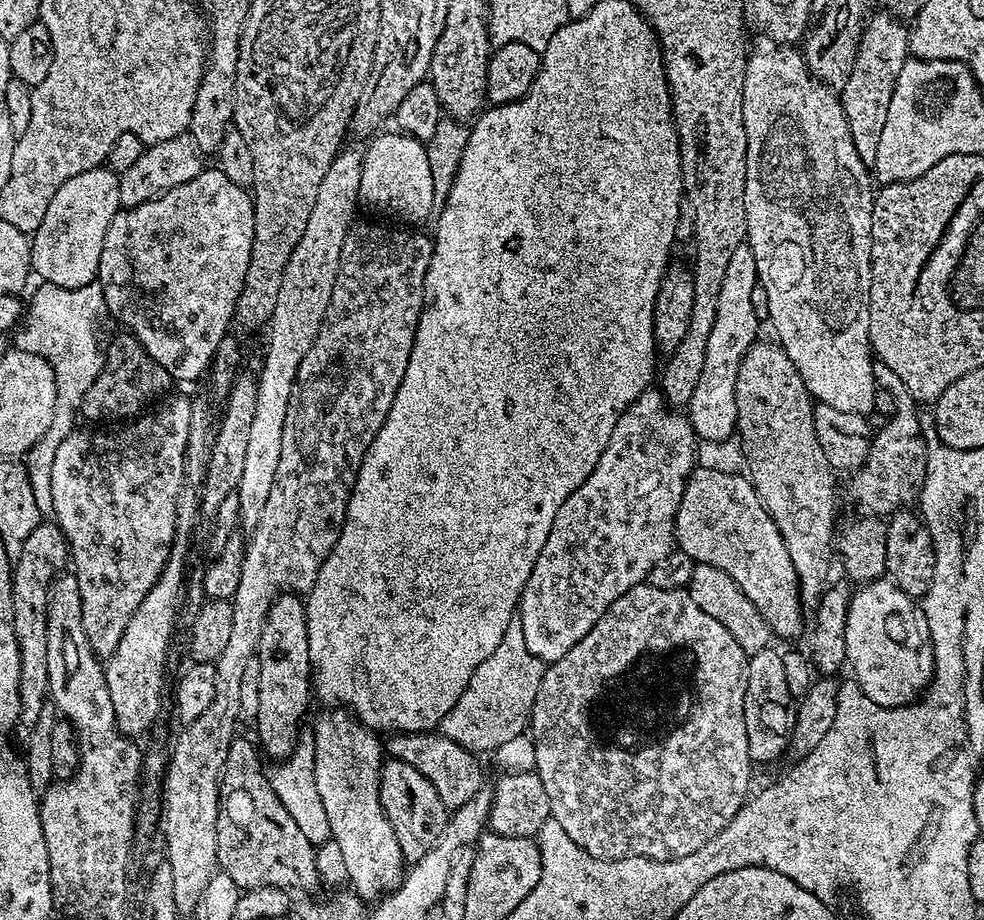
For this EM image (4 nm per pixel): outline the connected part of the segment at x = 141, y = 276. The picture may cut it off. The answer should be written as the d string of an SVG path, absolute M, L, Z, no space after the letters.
M208 166L190 182L182 186L174 186L169 192L163 192L152 200L142 202L133 208L125 208L116 213L106 230L106 242L102 242L102 258L98 282L104 288L104 307L120 324L125 324L127 331L135 336L143 348L172 376L173 381L196 380L209 371L215 352L224 336L229 335L230 326L233 327L234 317L237 315L236 303L242 294L243 284L246 282L246 272L250 267L251 251L254 247L255 232L255 202L253 193L247 188L235 184L220 171L219 167Z

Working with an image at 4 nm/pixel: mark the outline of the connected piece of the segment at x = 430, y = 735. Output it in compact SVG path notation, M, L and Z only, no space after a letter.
M435 731L396 734L391 738L393 740L387 741L386 744L387 755L393 760L410 762L410 766L414 766L426 778L430 778L431 785L438 790L438 796L449 810L466 806L466 802L481 795L484 768L480 765L481 757L477 753L458 746L458 742Z

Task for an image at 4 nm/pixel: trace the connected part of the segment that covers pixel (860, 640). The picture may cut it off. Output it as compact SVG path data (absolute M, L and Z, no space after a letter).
M891 578L861 583L853 591L846 614L846 650L847 663L850 668L852 664L852 672L856 675L853 676L855 683L878 705L899 707L911 704L917 693L932 679L932 639L923 607L913 597L907 596Z

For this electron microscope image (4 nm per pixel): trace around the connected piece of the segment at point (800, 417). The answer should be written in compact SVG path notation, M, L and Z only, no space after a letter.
M757 342L753 344L752 349L744 355L740 363L740 369L736 375L736 432L738 440L740 436L740 444L744 447L744 460L748 463L746 475L751 480L753 486L756 487L756 492L760 495L760 501L766 506L766 510L774 518L774 522L778 526L778 530L782 534L782 538L786 542L786 550L790 550L790 562L794 562L794 570L800 579L800 594L803 603L808 606L815 605L820 599L820 593L826 587L828 576L828 555L833 555L834 552L834 529L836 524L836 476L837 473L830 466L830 462L826 462L826 454L822 454L822 446L818 446L818 434L814 430L814 418L812 417L812 409L814 401L808 395L806 386L802 382L802 378L798 374L798 370L794 366L794 362L790 362L790 358L785 354L784 349L779 343L771 342L772 344L763 344Z

